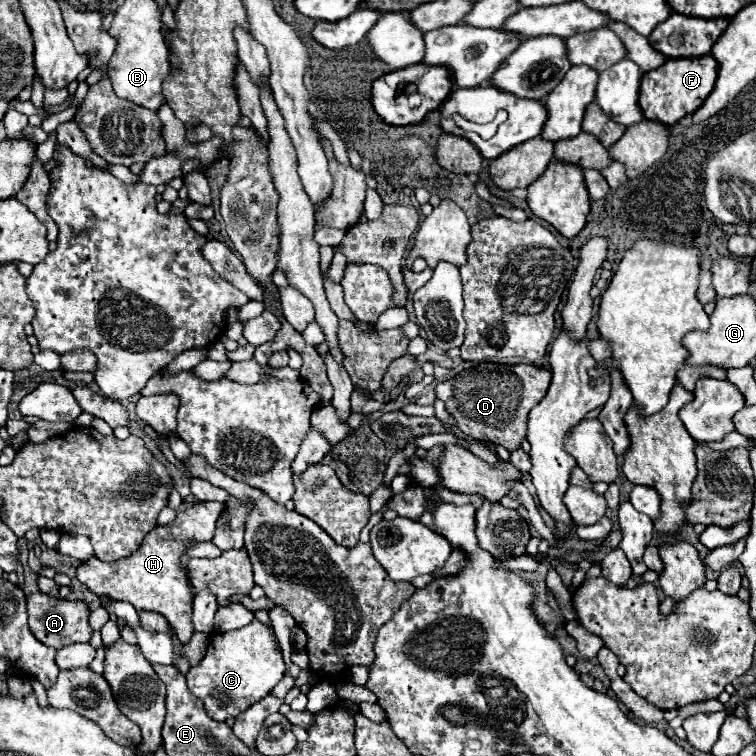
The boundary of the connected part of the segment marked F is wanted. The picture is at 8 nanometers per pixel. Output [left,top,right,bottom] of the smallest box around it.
[640,54,718,126]

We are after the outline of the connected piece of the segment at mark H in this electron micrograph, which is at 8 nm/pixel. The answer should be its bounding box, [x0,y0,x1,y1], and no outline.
[76,502,222,644]

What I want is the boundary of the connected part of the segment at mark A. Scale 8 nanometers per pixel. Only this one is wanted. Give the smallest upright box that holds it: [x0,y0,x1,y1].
[28,592,92,648]

